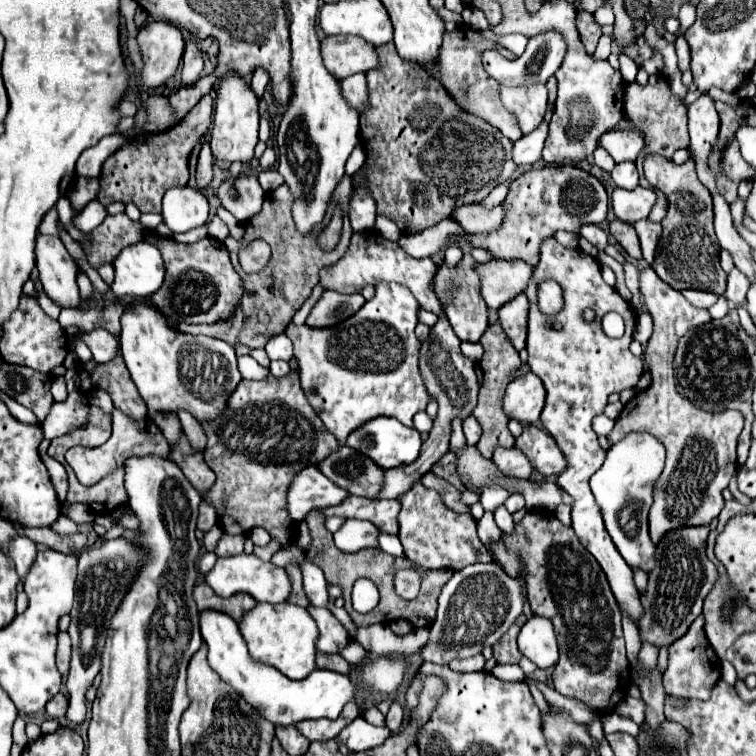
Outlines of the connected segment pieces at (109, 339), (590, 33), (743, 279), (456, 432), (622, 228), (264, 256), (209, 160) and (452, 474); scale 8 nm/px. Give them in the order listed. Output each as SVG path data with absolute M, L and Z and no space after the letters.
M93 330L89 334L83 334L81 342L89 346L95 362L109 362L119 354L119 342L107 330Z
M577 12L577 30L579 30L579 36L581 36L581 42L585 44L585 50L589 54L595 52L595 46L597 46L597 40L601 36L601 28L595 24L593 16L587 14L587 12Z
M733 268L733 270L729 272L729 276L727 276L725 298L731 300L731 302L735 302L735 304L743 304L747 290L749 290L749 280L747 280L747 276L745 276L741 270Z
M455 420L453 422L453 440L451 440L451 450L457 452L457 450L463 450L463 446L466 445L465 436L463 436L463 430L461 430L461 420Z
M613 220L609 224L609 232L611 236L623 246L623 250L631 256L631 258L637 258L641 260L641 248L639 248L639 240L637 240L637 234L635 234L635 228L627 222L621 222L621 220Z
M253 240L239 248L239 264L245 272L259 272L271 256L271 248L265 240Z
M203 142L201 154L199 154L199 162L197 162L197 186L199 190L203 190L213 178L213 156L209 150L209 142Z
M447 452L447 456L443 456L435 466L433 466L433 472L447 480L449 484L453 484L457 490L463 490L463 482L459 478L459 472L457 472L457 456L453 452Z

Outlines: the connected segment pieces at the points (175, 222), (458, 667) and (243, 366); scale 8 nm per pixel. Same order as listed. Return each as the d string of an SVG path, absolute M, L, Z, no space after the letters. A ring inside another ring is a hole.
M189 186L173 188L163 196L163 224L173 232L187 232L191 228L203 226L209 218L207 198Z
M473 656L471 660L453 660L449 668L455 672L479 672L483 670L483 664L485 664L483 656Z
M239 356L237 358L237 364L239 364L239 372L243 378L253 378L253 380L261 380L269 374L267 368L259 366L251 356Z

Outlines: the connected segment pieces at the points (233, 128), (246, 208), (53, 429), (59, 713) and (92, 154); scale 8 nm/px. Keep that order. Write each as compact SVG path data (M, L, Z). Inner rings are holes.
M225 74L215 86L215 118L211 130L211 150L217 160L225 162L249 162L253 158L253 148L257 144L257 130L259 130L259 98L245 82L243 76Z
M237 176L223 180L217 196L223 208L227 208L239 222L245 222L261 210L265 190L255 176Z
M71 392L69 398L61 404L53 404L51 412L43 420L41 428L47 440L53 440L57 436L63 436L67 430L79 428L83 420L87 420L89 412L89 400L81 392Z
M59 692L57 696L53 696L45 708L47 708L49 718L55 718L55 720L63 722L65 720L65 712L67 712L67 698L65 698L65 694Z
M113 134L113 136L105 136L101 138L95 146L87 148L79 160L77 160L77 174L79 176L87 176L87 178L97 178L97 172L101 172L101 164L113 154L117 152L121 146L125 146L129 140L121 134Z

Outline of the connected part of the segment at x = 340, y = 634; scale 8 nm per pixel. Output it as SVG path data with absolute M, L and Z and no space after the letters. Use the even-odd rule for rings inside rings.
M309 606L307 608L309 614L313 616L313 620L317 622L319 628L319 638L317 638L317 650L325 652L325 654L335 654L339 652L347 642L351 642L347 630L343 628L343 624L327 610L327 608L317 608L317 606Z

